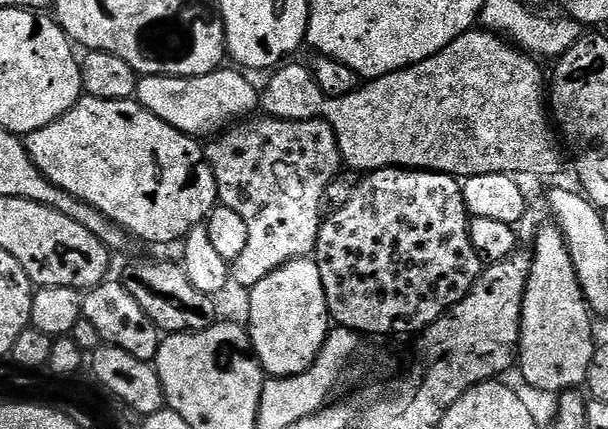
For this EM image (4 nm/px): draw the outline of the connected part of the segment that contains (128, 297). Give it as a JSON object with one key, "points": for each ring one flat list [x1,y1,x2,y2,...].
{"points":[[105,279,104,283,87,289,82,296,82,318,86,322,91,322,94,330,98,330,101,341,109,348,126,350,126,354,134,354,142,362,152,364,155,361,162,333,160,328,146,310,142,310,142,305,126,290,126,286,119,279]]}

